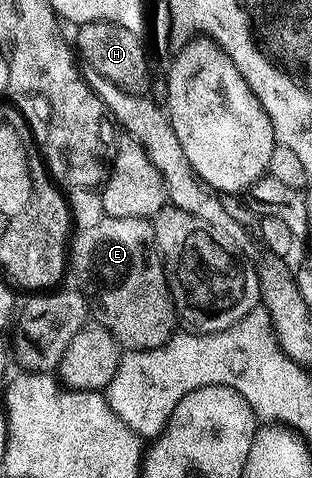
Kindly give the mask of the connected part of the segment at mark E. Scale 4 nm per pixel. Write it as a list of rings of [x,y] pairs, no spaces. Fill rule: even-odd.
[[[106,215],[99,219],[80,233],[77,231],[70,240],[70,272],[80,283],[77,285],[88,302],[91,319],[101,324],[121,349],[145,352],[160,348],[174,335],[178,317],[164,273],[164,261],[156,248],[153,221]]]

